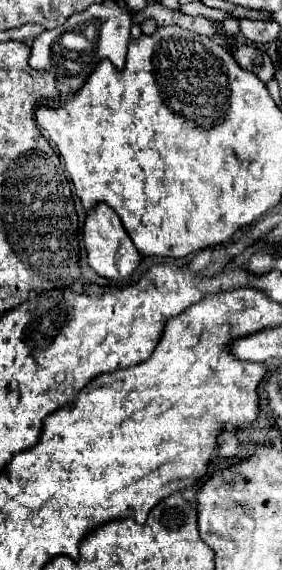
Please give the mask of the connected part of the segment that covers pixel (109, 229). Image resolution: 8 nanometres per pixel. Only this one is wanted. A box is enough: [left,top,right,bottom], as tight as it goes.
[84,205,142,281]

